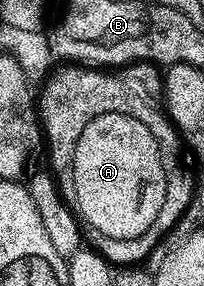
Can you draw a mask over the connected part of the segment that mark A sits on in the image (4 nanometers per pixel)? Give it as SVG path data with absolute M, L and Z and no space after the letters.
M121 112L98 114L86 126L80 129L74 150L70 154L72 160L72 192L76 195L75 211L79 219L88 228L106 234L112 240L129 240L138 238L154 222L158 210L162 210L162 198L166 198L166 174L162 170L160 147L138 122L138 118L130 118Z

